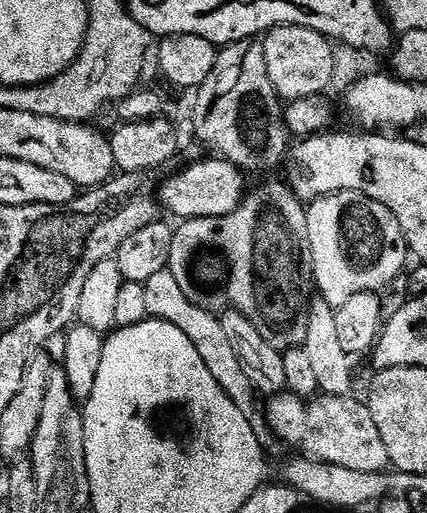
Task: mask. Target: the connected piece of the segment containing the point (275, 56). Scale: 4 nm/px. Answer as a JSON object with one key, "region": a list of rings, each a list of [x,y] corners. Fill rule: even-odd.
{"region":[[[276,26],[267,30],[261,39],[264,60],[268,60],[268,80],[276,88],[279,98],[293,100],[317,94],[325,95],[333,80],[333,56],[335,43],[312,28]]]}

